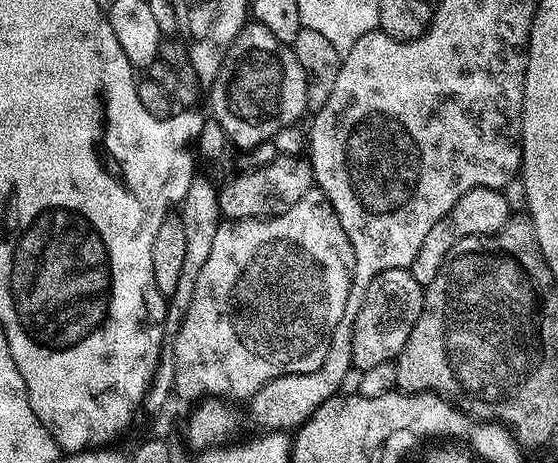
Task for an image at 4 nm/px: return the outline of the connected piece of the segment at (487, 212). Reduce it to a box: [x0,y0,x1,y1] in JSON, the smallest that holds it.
[409,187,512,287]

